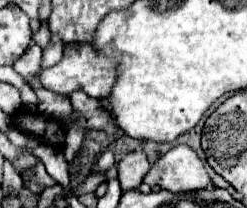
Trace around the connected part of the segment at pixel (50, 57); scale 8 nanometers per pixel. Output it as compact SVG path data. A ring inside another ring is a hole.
M52 35L52 43L44 49L44 55L42 55L42 67L50 67L62 59L62 45L64 43L60 43L60 37Z

